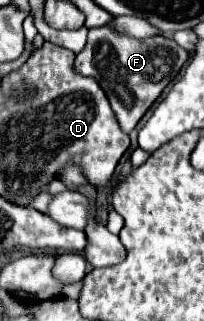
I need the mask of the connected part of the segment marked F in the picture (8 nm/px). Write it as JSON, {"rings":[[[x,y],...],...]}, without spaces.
{"rings":[[[104,25],[88,31],[86,47],[76,55],[74,67],[80,75],[94,77],[100,83],[122,131],[130,133],[186,61],[188,51],[182,49],[172,37],[156,35],[148,39],[136,39],[112,29],[110,25]]]}

